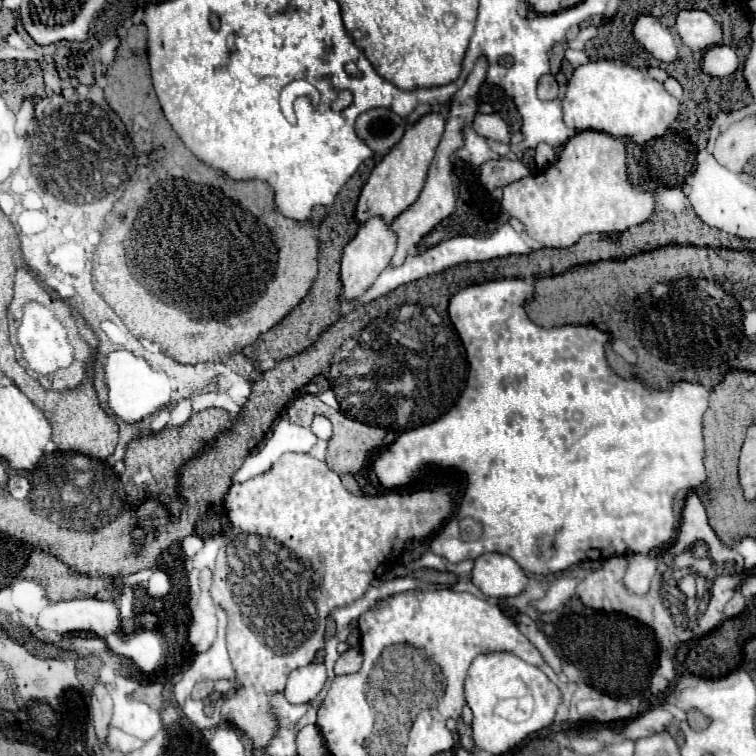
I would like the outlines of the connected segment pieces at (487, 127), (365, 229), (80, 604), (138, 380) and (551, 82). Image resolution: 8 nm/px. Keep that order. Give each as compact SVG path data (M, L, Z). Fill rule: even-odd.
M478 114L474 120L474 130L488 140L510 144L511 134L508 132L508 126L498 114Z
M372 216L364 224L360 224L356 236L346 244L342 254L342 284L344 284L344 300L352 300L362 296L378 278L378 274L390 264L390 258L396 250L396 232L392 232L390 224L386 224L380 216Z
M74 598L50 604L38 616L38 626L48 632L94 632L100 638L120 630L120 612L112 600Z
M126 350L112 352L104 360L104 370L106 370L110 408L114 410L116 416L120 416L128 424L148 418L150 414L154 414L156 410L164 408L170 402L170 394L166 394L164 374L150 368L150 364L146 360L138 358L132 352L126 352Z
M544 74L538 84L538 96L542 100L554 100L558 96L558 82L552 74Z

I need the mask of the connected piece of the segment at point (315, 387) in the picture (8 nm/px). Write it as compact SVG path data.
M316 376L316 378L312 378L310 384L304 386L300 392L302 392L302 394L304 394L304 392L306 392L306 394L316 394L316 396L318 396L320 392L326 392L328 388L330 388L328 380L326 380L324 376Z

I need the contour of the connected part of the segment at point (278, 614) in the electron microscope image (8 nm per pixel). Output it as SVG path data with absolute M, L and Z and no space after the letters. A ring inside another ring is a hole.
M288 452L266 474L256 476L256 478L244 482L244 484L232 484L230 490L228 490L228 496L226 496L226 510L228 510L228 518L230 518L230 524L232 524L232 532L228 536L226 546L218 554L216 572L228 578L226 586L230 590L230 594L232 594L230 596L232 600L230 600L230 604L226 608L226 612L228 612L228 650L230 650L232 666L236 670L236 686L238 688L236 688L234 696L224 702L222 716L226 720L230 720L236 728L244 730L244 734L254 742L254 748L266 748L272 742L272 738L276 736L276 730L280 726L278 718L270 712L270 698L276 692L284 692L286 680L288 680L288 676L290 676L290 672L294 668L310 664L314 660L316 652L324 648L326 616L334 608L338 608L340 604L350 604L350 602L358 600L378 574L384 574L386 570L390 570L396 564L396 560L398 560L398 556L400 556L400 552L404 548L404 542L408 538L418 538L420 540L420 538L426 538L428 534L432 534L434 530L440 528L444 518L448 518L450 512L452 512L452 486L436 484L436 486L418 488L418 490L408 492L408 494L390 492L390 494L384 494L384 496L354 496L342 486L340 476L336 472L332 472L326 466L326 462L316 460L310 454L292 454L292 452Z

